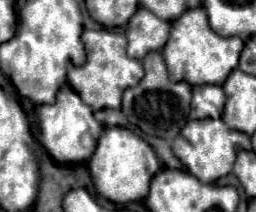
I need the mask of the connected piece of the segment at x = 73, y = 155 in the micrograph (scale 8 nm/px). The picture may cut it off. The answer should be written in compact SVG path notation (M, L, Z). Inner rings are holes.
M67 84L57 92L55 104L43 104L39 108L39 124L41 124L41 144L59 164L87 162L95 152L95 144L103 132L103 126L95 120L91 108L83 104L79 94Z

